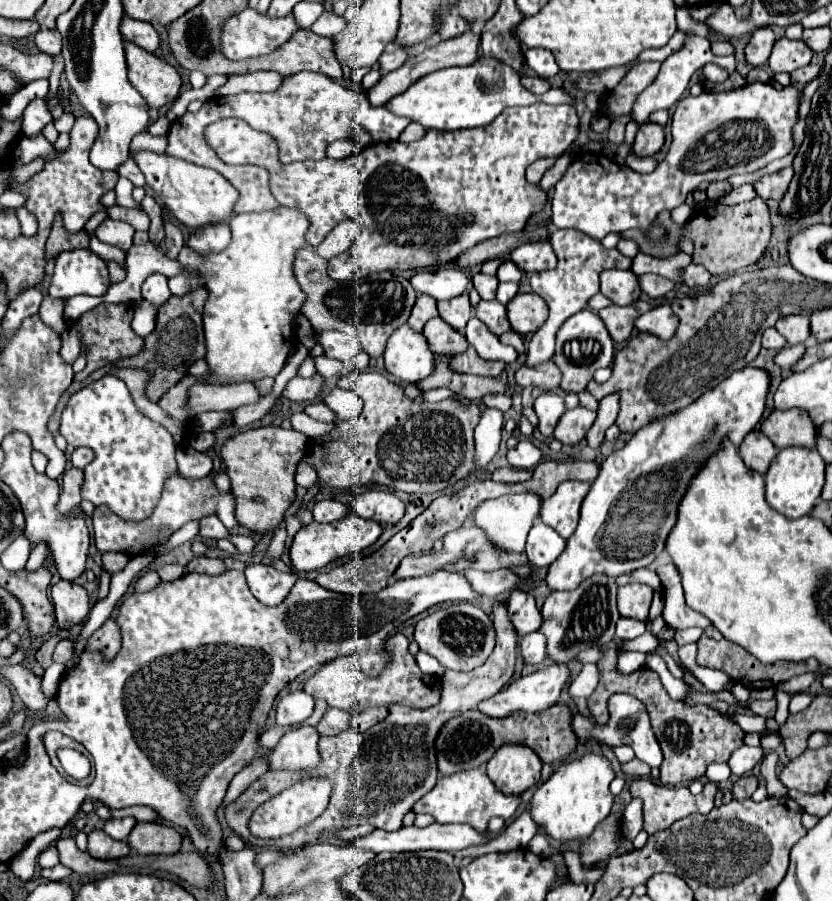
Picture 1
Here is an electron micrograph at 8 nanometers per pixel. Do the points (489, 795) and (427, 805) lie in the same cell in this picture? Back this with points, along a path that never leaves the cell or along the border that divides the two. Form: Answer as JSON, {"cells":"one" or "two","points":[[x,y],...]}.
{"cells":"one","points":[[449,802],[433,806]]}

